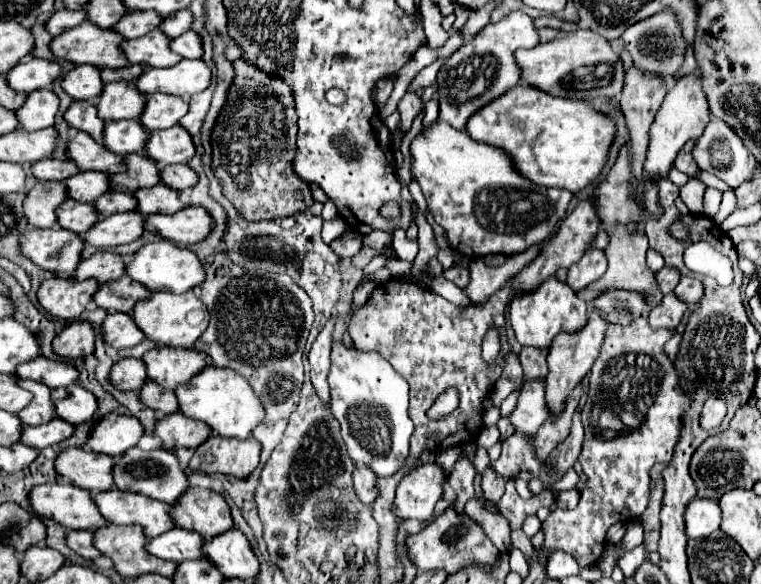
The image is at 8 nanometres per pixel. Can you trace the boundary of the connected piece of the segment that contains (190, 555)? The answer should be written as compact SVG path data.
M173 528L149 540L145 544L145 550L161 560L169 560L169 558L197 560L203 556L201 546L203 546L203 538L197 536L197 532L185 532L181 528Z

